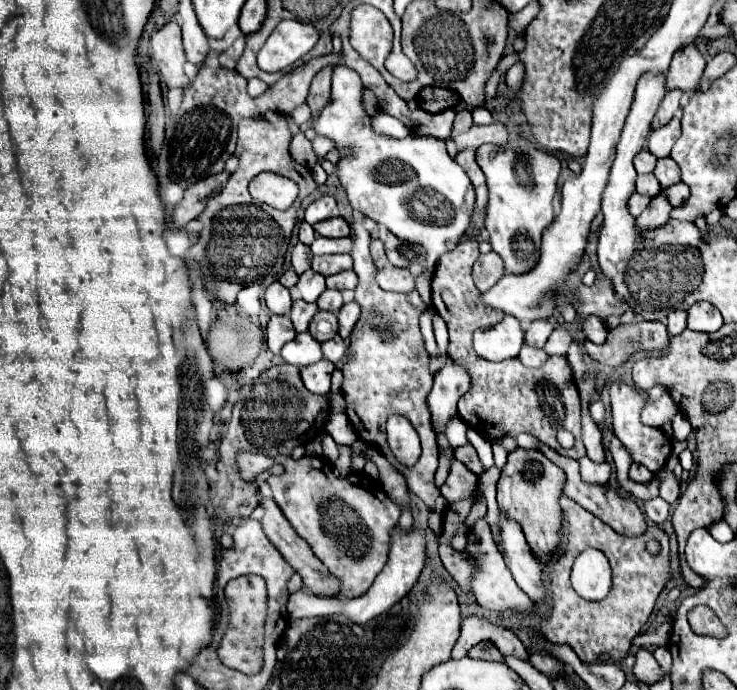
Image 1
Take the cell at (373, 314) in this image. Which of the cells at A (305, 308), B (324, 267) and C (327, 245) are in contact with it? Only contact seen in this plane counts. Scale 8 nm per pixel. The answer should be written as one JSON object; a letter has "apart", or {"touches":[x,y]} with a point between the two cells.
{"A":"apart","B":{"touches":[352,260]},"C":{"touches":[352,244]}}

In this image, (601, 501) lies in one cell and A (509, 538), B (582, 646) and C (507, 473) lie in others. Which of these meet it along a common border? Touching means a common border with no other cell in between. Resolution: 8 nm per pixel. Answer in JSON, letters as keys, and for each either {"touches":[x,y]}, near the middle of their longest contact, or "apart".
{"A":"apart","B":{"touches":[602,520]},"C":{"touches":[556,466]}}

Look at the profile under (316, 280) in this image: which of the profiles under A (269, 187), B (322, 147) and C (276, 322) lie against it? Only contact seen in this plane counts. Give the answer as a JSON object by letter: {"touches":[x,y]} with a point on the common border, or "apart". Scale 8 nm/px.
{"A":"apart","B":"apart","C":"apart"}

